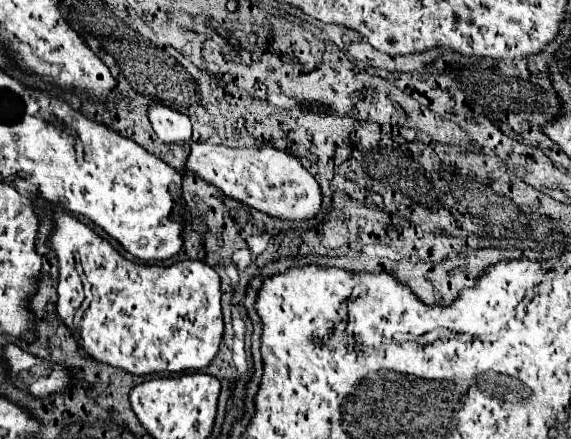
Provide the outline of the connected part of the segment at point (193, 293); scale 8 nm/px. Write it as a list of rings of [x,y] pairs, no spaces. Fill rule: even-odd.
[[[67,213],[55,215],[55,231],[49,239],[49,247],[57,253],[61,267],[61,279],[57,285],[57,311],[63,323],[77,335],[77,339],[81,339],[85,353],[93,359],[123,369],[131,375],[149,375],[203,369],[217,355],[223,337],[223,315],[219,303],[221,283],[219,275],[203,261],[179,261],[167,267],[127,261],[105,239],[95,235],[87,225]],[[81,275],[85,275],[91,285],[93,297],[89,299],[89,307],[83,307],[85,287]]]

